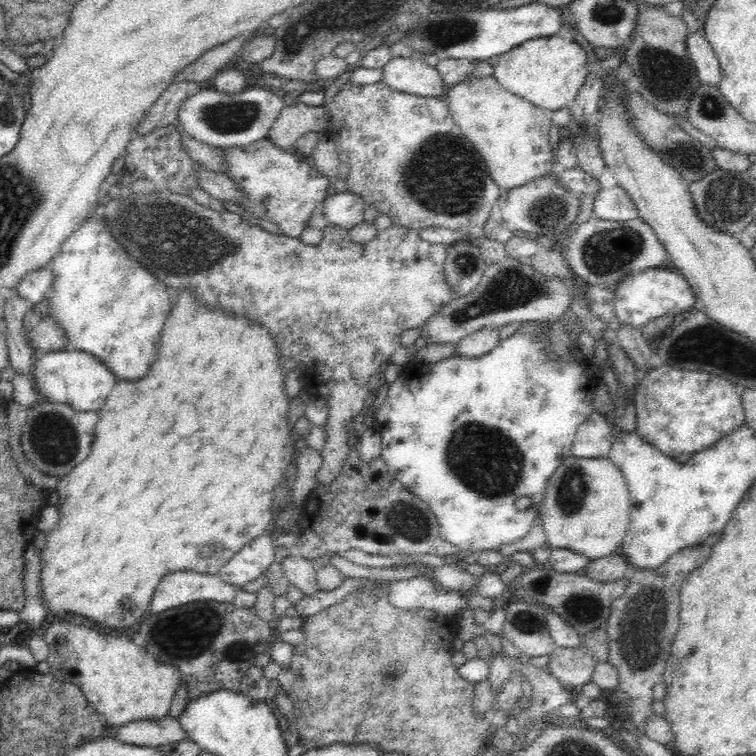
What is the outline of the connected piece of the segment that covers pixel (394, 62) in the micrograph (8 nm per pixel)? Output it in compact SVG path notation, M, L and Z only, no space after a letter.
M411 56L391 58L382 68L382 82L396 92L420 97L442 97L447 89L438 69Z

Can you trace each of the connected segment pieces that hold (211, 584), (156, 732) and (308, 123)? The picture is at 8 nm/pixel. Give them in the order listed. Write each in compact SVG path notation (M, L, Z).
M193 571L172 572L164 576L160 586L156 588L148 612L158 614L194 600L233 602L237 590L236 586L222 581L218 575Z
M169 714L156 720L132 720L118 726L118 740L134 746L160 746L186 739L178 719Z
M298 100L292 106L285 106L267 133L277 148L294 151L296 142L312 130L328 128L331 113L324 106L306 106Z

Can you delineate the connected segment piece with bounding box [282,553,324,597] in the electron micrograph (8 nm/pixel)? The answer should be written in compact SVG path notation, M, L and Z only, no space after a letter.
M296 553L282 562L282 571L291 585L303 593L302 596L313 597L324 592L317 584L317 567Z

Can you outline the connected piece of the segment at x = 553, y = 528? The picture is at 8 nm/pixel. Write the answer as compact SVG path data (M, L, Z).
M571 454L556 469L545 492L539 517L552 548L576 550L590 561L619 552L629 525L631 504L625 478L607 456L592 460Z

